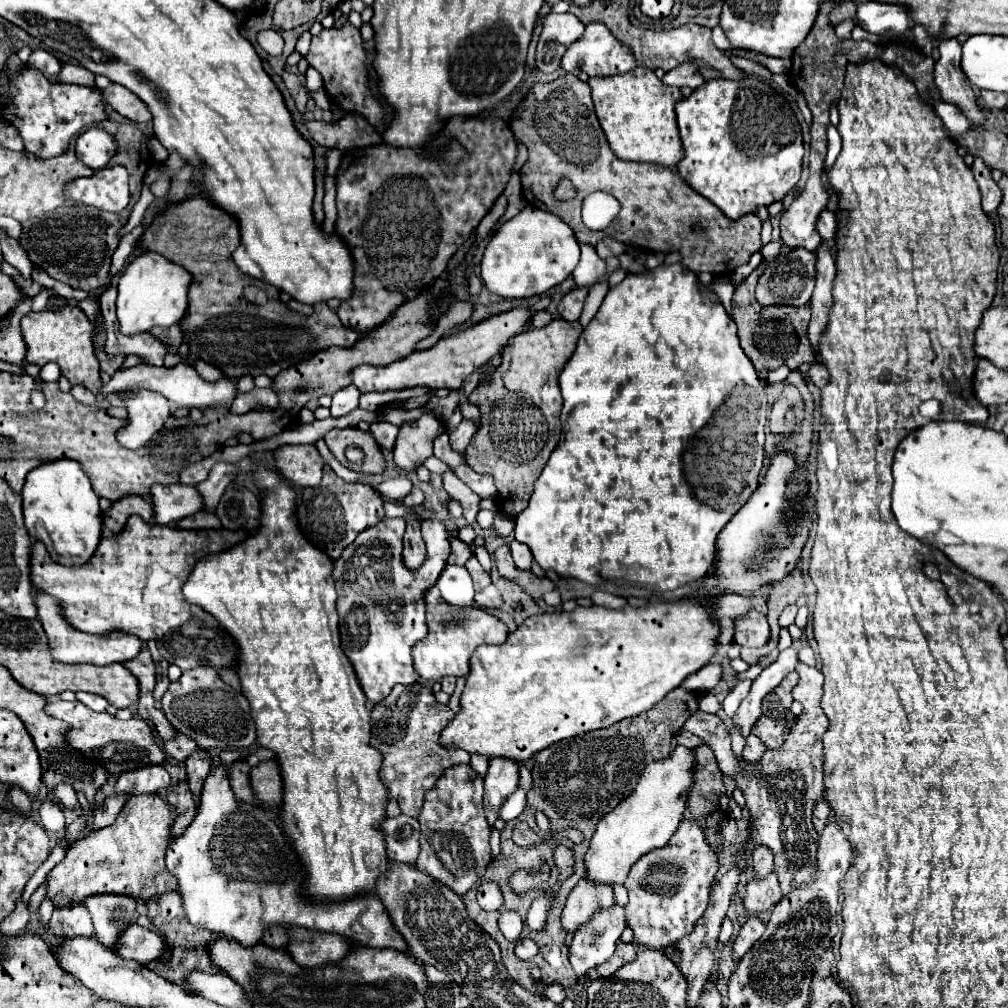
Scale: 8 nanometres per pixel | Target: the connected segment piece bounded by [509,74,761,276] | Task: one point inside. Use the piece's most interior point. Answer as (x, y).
(555, 120)

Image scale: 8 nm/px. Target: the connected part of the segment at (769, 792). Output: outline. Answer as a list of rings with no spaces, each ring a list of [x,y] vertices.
[[[801,662],[797,664],[797,674],[801,678],[793,688],[793,698],[803,704],[803,714],[799,716],[783,746],[779,750],[767,750],[759,762],[735,760],[729,732],[717,714],[697,710],[683,724],[685,730],[697,734],[713,750],[719,770],[729,772],[737,788],[741,788],[751,814],[751,840],[771,848],[775,856],[775,874],[779,878],[783,896],[791,894],[791,890],[797,886],[813,882],[817,872],[817,832],[811,824],[811,812],[817,800],[825,798],[821,736],[827,730],[829,720],[821,708],[823,674],[819,668],[811,668]]]

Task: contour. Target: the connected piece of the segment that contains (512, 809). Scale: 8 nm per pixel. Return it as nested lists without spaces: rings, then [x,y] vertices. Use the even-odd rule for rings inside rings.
[[[517,788],[509,798],[507,802],[503,804],[503,810],[501,810],[501,818],[503,820],[513,820],[517,818],[525,808],[525,790],[523,788]]]

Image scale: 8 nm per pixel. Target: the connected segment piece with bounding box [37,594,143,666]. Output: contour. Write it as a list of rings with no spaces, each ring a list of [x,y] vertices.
[[[37,594],[37,618],[43,624],[53,658],[59,662],[65,662],[65,664],[107,666],[107,664],[115,664],[115,662],[127,662],[127,660],[135,658],[143,648],[143,642],[135,634],[127,634],[121,630],[115,630],[109,634],[85,634],[85,632],[71,628],[63,620],[63,616],[59,616],[59,602],[53,600],[53,596]]]

